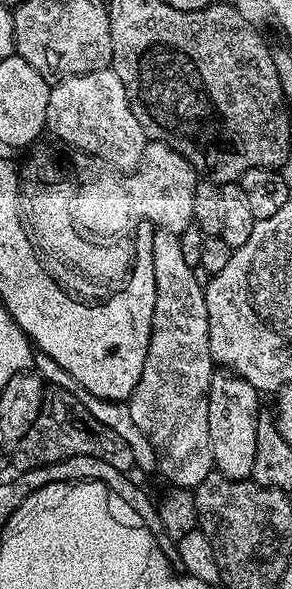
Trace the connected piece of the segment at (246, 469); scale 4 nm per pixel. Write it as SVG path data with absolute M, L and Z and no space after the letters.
M226 371L215 372L210 377L208 395L208 431L209 443L213 446L215 470L230 480L250 479L254 455L256 453L257 418L262 410L259 392L243 378Z

